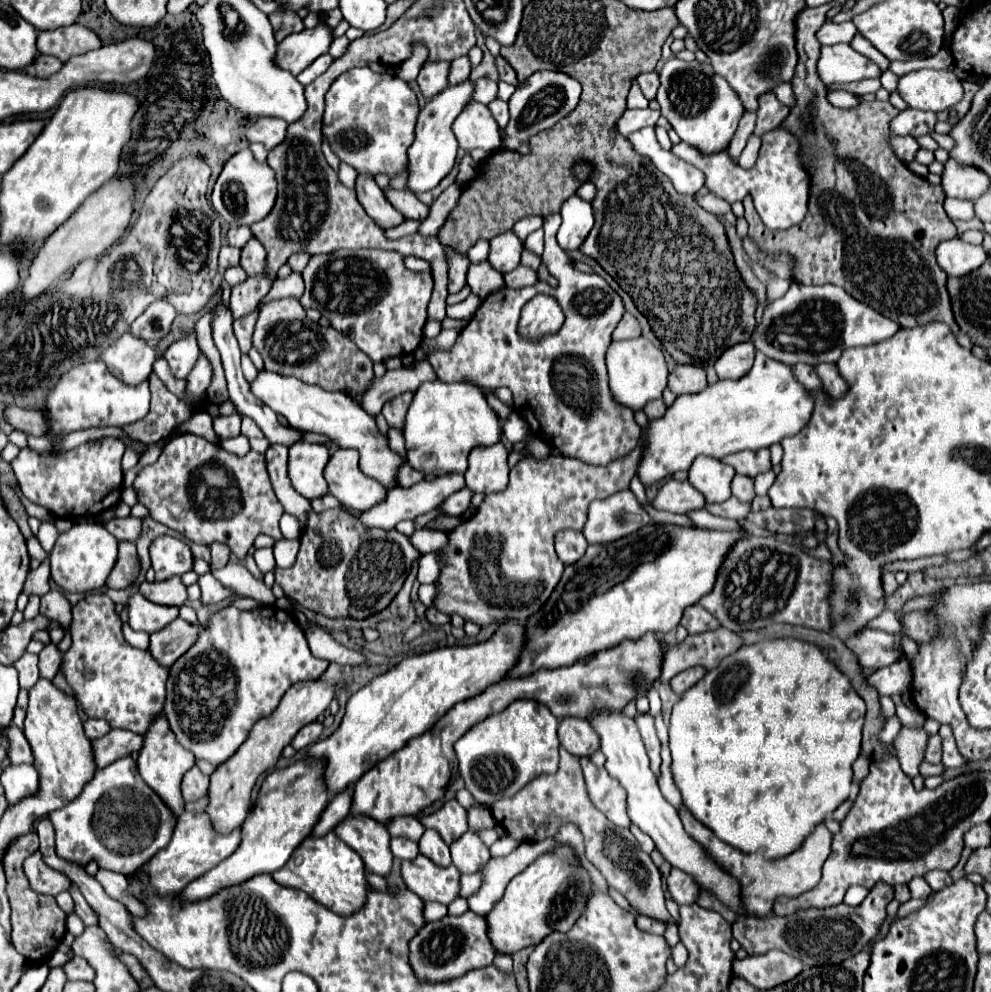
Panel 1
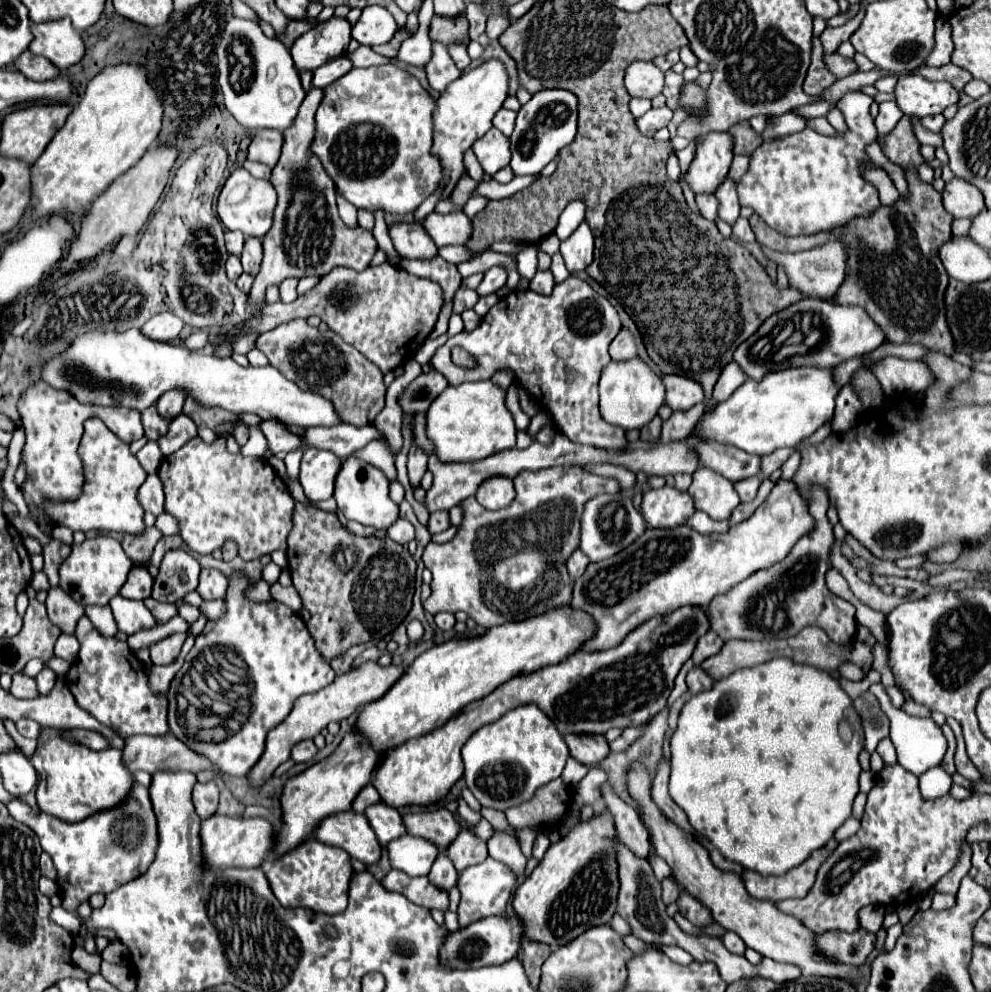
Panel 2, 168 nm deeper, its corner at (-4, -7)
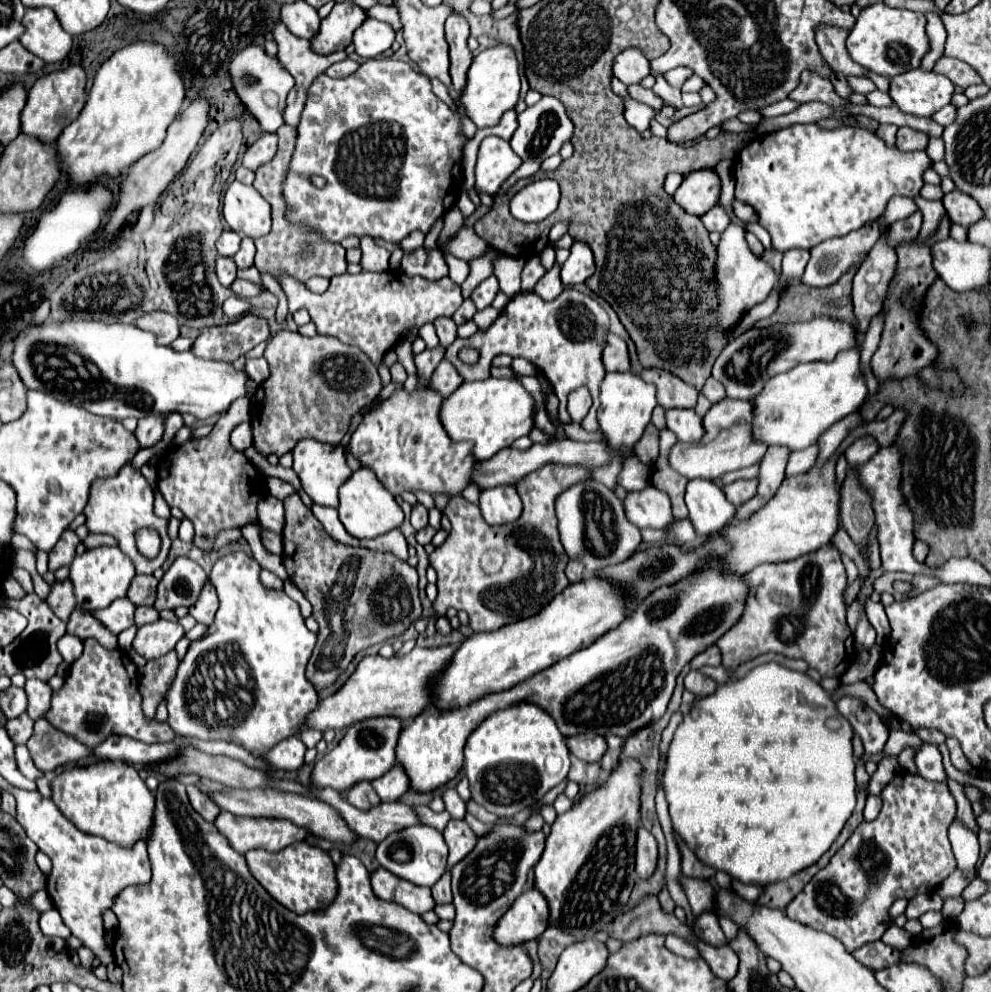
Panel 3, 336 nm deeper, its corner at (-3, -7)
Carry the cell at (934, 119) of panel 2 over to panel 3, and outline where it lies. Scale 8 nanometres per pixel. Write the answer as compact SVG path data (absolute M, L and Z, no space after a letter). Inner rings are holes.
M947 105L947 107L943 107L941 111L937 111L935 115L933 115L933 119L939 123L939 125L951 125L953 121L955 121L955 115L957 115L957 107L955 105Z

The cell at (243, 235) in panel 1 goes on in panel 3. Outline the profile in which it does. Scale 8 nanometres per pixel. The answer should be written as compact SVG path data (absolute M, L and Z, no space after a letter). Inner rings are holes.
M225 229L223 235L217 239L217 253L221 257L233 257L239 251L239 243L241 243L241 237L235 231Z

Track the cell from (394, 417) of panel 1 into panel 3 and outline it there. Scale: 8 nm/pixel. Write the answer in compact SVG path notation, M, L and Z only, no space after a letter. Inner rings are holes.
M415 505L415 507L413 507L411 525L415 527L415 531L421 531L423 527L427 527L427 509L425 509L423 505Z

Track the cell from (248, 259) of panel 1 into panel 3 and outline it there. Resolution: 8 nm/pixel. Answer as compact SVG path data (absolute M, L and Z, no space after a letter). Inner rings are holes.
M245 237L241 241L241 249L235 253L233 261L235 261L235 265L239 269L245 269L245 267L253 265L253 257L255 257L255 245L253 245L253 241L249 237Z

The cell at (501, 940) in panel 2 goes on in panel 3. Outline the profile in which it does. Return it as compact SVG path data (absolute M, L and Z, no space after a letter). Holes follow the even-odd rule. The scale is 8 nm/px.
M523 891L511 909L501 917L495 927L495 939L501 945L519 945L531 939L541 937L549 927L549 909L547 899L541 891Z

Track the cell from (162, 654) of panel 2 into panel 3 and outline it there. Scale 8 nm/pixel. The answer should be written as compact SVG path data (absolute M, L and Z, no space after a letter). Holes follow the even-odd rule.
M171 651L159 659L151 659L151 663L147 663L141 669L139 693L143 697L143 713L147 715L147 719L155 719L157 705L165 699L175 679L177 665L179 665L177 655L175 651Z

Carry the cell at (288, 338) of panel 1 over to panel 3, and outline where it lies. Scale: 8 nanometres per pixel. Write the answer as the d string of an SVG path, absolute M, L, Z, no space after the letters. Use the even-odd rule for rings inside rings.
M279 331L269 339L265 359L271 377L259 385L255 407L251 399L253 447L263 457L281 457L307 437L339 445L351 425L351 417L383 389L375 363L359 347L345 345L335 337L303 337L297 331Z

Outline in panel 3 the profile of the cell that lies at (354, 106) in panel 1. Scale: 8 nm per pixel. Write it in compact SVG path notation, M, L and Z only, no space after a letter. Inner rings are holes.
M377 57L377 59L369 59L365 61L355 75L343 77L343 79L331 79L325 73L319 75L311 87L307 89L307 103L301 115L301 123L297 127L297 143L295 143L295 151L291 157L291 163L287 167L287 175L283 181L283 201L285 201L285 219L289 223L307 227L315 233L319 233L323 239L327 239L329 243L341 243L347 237L373 237L373 239L383 239L389 243L399 243L403 241L409 233L413 231L421 231L423 235L429 233L429 229L435 225L435 221L439 217L443 217L457 201L461 187L463 187L463 175L461 175L461 159L463 159L463 145L467 143L467 137L461 131L461 121L459 117L451 111L451 107L447 103L443 103L433 91L431 91L431 83L427 79L427 75L415 71L409 63L391 59L391 57ZM307 175L321 175L325 177L325 187L323 189L315 189L305 177Z

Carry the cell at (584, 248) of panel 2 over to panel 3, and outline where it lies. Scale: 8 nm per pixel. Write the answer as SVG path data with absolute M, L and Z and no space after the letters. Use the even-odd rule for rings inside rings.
M573 243L571 255L561 269L561 283L565 287L585 283L593 273L595 273L595 261L591 249L585 243Z

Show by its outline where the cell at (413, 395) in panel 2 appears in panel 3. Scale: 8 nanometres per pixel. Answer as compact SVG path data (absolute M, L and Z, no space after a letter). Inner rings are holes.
M443 359L437 365L437 369L435 369L433 377L431 377L431 387L435 387L445 397L451 395L461 383L463 383L463 377L455 371L455 367L447 359Z

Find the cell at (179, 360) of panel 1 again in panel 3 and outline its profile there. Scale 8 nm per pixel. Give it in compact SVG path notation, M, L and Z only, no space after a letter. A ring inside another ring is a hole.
M145 415L139 419L135 437L139 447L153 447L163 437L163 417L165 415Z

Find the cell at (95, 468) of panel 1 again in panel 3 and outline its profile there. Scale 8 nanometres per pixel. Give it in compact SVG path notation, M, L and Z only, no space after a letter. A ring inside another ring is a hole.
M127 463L119 475L109 477L109 479L99 479L93 483L91 497L89 497L89 503L83 513L87 515L85 525L91 533L107 533L117 539L119 549L133 561L139 575L153 575L153 571L165 563L169 549L171 549L171 539L167 535L169 519L161 519L153 513L153 489L145 481L145 477L131 467L131 463ZM143 527L153 527L161 535L161 553L153 561L145 559L135 547L135 531L143 529Z

